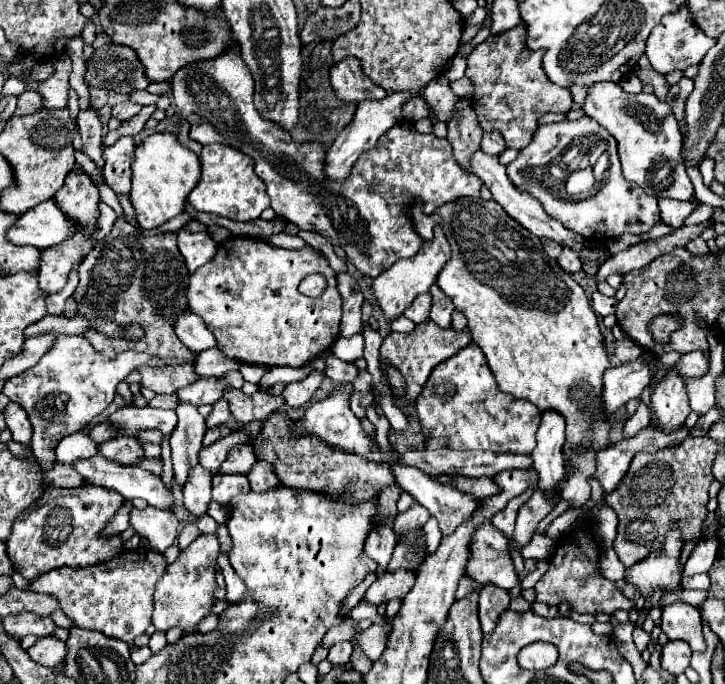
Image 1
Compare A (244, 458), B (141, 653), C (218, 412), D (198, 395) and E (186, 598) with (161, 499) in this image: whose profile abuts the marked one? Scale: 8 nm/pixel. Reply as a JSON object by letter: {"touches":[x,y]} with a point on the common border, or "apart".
{"A":"apart","B":"apart","C":"apart","D":"apart","E":"apart"}

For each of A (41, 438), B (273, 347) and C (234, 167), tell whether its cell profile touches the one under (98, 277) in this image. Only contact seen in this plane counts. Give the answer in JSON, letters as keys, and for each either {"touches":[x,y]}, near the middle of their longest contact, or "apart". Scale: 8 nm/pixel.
{"A":{"touches":[132,350]},"B":{"touches":[186,292]},"C":"apart"}

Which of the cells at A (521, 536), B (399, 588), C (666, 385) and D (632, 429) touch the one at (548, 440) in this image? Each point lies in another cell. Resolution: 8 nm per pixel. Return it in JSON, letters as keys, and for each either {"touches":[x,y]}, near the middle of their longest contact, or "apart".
{"A":{"touches":[545,494]},"B":"apart","C":"apart","D":"apart"}

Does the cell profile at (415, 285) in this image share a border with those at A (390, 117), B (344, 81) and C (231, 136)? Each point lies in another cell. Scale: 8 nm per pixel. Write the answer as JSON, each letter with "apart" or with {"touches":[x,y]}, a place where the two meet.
{"A":"apart","B":"apart","C":{"touches":[400,258]}}

